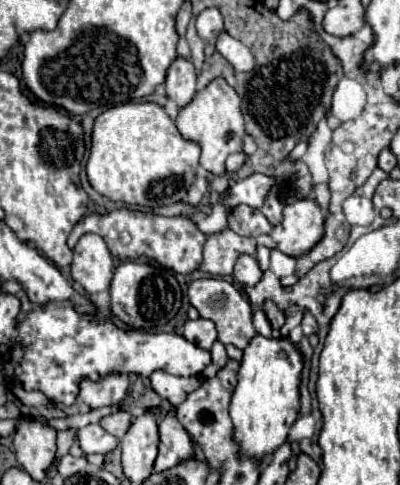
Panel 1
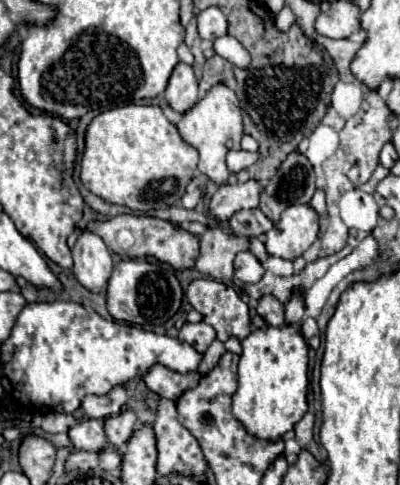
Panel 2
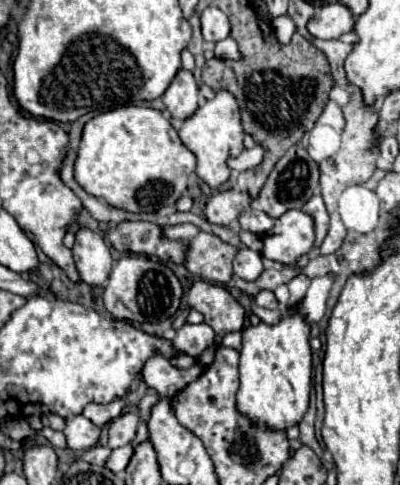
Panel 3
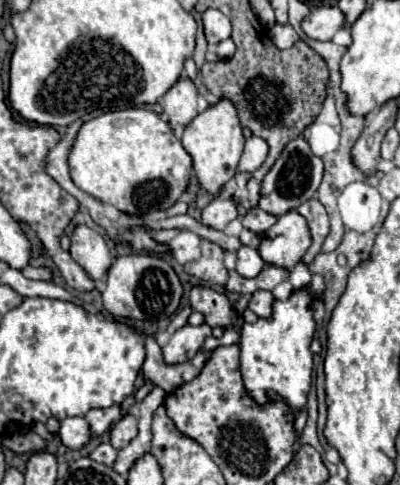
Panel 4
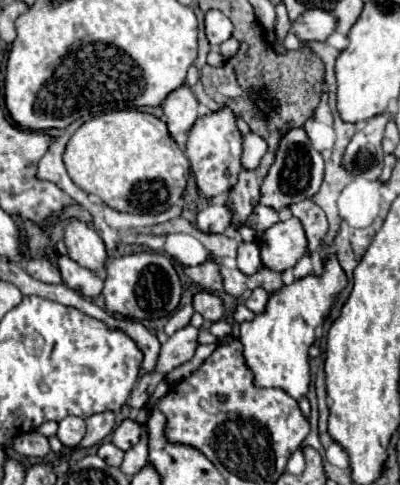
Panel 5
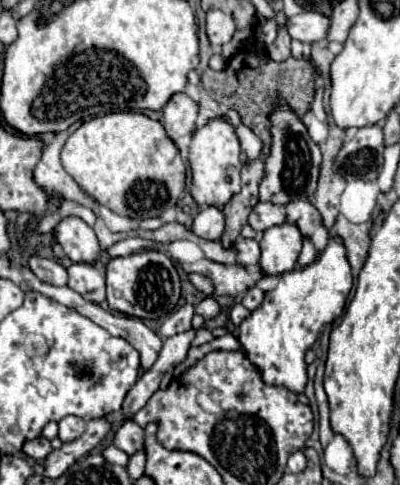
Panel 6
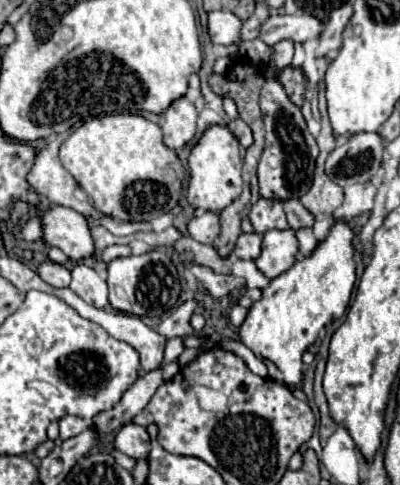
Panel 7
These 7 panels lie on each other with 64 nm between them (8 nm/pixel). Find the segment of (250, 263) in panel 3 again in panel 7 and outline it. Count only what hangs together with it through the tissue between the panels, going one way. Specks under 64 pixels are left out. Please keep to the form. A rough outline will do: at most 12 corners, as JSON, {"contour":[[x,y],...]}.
{"contour":[[240,234],[234,256],[256,260],[260,256],[258,234]]}

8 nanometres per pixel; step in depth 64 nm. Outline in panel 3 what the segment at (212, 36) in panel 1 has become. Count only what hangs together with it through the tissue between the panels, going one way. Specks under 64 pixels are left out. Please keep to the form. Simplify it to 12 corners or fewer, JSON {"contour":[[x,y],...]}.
{"contour":[[216,6],[200,14],[206,42],[230,34],[228,16]]}

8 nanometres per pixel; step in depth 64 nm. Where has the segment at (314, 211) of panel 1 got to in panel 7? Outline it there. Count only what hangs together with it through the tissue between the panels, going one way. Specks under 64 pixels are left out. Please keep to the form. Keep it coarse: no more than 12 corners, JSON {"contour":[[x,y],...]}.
{"contour":[[292,228],[268,230],[254,262],[276,278],[292,268],[298,240]]}

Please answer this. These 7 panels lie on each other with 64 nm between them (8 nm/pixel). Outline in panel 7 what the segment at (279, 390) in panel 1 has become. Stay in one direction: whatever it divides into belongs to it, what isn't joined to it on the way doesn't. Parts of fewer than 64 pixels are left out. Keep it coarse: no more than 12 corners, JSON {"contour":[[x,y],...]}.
{"contour":[[336,222],[262,290],[238,330],[268,378],[302,354],[346,312],[354,232]]}

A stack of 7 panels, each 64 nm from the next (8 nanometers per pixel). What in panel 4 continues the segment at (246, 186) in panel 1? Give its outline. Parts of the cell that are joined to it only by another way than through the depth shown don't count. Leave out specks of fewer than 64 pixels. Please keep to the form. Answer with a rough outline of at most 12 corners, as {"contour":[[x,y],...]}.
{"contour":[[214,198],[202,210],[202,224],[224,230],[238,216],[234,198]]}

